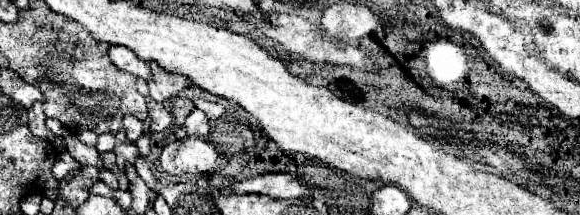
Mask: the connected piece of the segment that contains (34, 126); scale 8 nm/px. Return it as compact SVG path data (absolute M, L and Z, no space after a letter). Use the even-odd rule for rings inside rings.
M37 102L33 104L33 108L29 110L29 130L35 136L41 136L45 140L53 140L55 136L45 128L45 114L43 114L43 104Z

